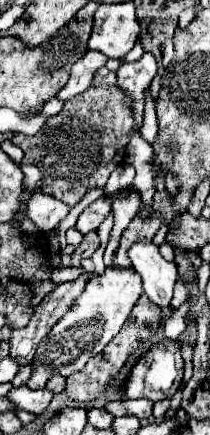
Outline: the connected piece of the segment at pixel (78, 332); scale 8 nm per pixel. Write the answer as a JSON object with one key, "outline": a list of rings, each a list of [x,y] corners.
{"outline":[[[106,268],[104,276],[90,278],[86,288],[82,290],[82,294],[74,300],[74,304],[66,312],[66,316],[62,316],[62,320],[58,320],[58,324],[54,324],[54,328],[50,328],[50,332],[46,334],[46,340],[42,340],[42,344],[38,344],[38,350],[32,360],[32,366],[34,366],[32,376],[26,382],[26,386],[32,390],[36,386],[46,388],[46,382],[54,374],[68,378],[72,372],[82,370],[86,366],[86,362],[92,356],[96,356],[98,352],[102,352],[106,348],[106,344],[120,332],[122,324],[130,316],[140,294],[142,294],[142,284],[140,284],[140,276],[138,276],[138,272],[134,272],[134,268],[130,268],[130,270]]]}

